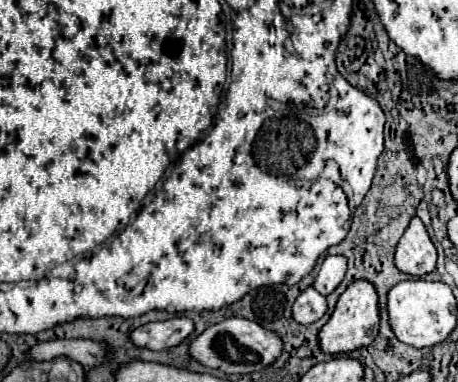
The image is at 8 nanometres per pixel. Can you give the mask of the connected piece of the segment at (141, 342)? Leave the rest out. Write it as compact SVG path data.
M173 317L169 321L147 323L131 333L131 341L137 347L163 351L177 347L195 331L195 323L189 317Z

